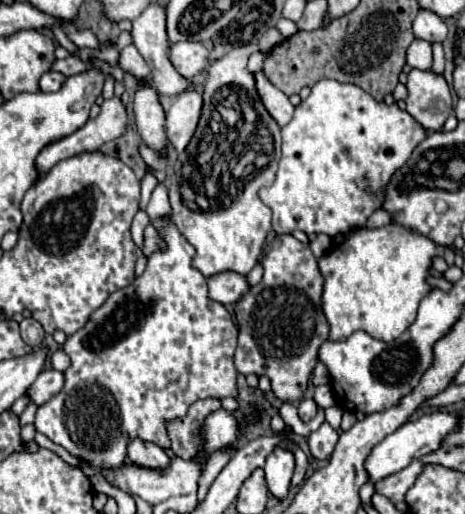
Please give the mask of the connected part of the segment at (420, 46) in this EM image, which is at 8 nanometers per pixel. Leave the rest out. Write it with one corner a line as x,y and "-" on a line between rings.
414,39
406,51
406,63
420,69
430,69
432,65
432,47
424,39

